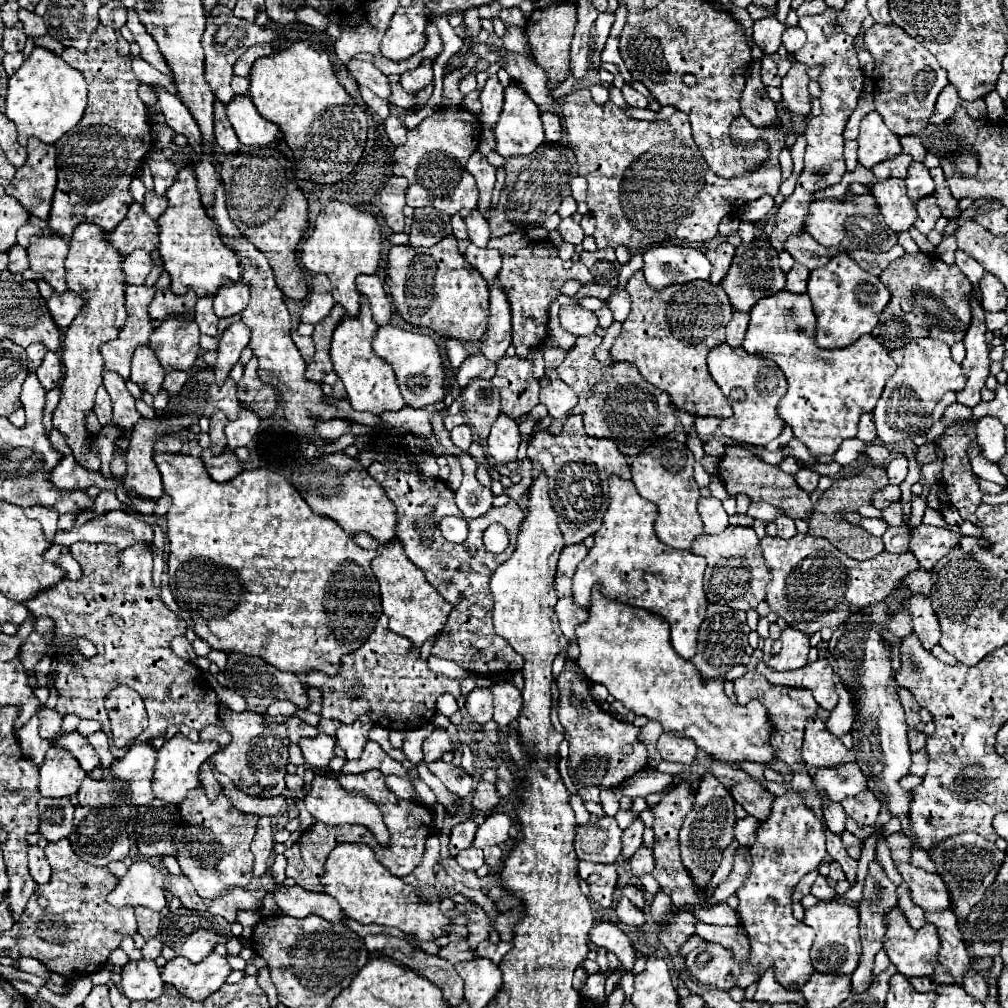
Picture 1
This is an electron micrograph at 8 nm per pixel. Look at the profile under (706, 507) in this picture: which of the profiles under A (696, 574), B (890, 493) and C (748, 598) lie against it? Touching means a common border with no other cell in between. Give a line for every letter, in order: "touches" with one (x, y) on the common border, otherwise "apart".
A: apart
B: apart
C: touches (717, 533)

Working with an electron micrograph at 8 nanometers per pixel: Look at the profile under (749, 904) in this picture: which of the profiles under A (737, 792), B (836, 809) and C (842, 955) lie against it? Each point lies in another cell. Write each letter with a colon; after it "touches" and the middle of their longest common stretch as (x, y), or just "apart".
A: touches (770, 810)
B: touches (823, 821)
C: touches (812, 943)

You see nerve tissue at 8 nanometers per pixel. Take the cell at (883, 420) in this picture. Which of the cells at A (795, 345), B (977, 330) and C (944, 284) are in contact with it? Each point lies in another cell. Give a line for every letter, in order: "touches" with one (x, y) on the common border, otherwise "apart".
A: touches (887, 379)
B: touches (964, 377)
C: touches (921, 337)

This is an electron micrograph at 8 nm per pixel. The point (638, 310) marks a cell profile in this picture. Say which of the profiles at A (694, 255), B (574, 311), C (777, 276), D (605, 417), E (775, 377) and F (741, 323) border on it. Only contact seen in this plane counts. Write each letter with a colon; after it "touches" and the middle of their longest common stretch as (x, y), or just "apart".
A: touches (669, 285)
B: apart
C: touches (727, 296)
D: touches (649, 381)
E: touches (710, 372)
F: touches (726, 326)

